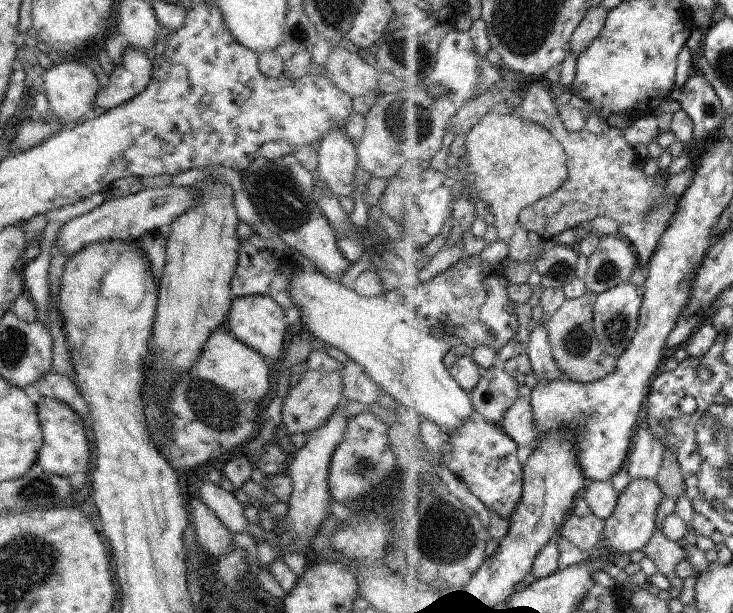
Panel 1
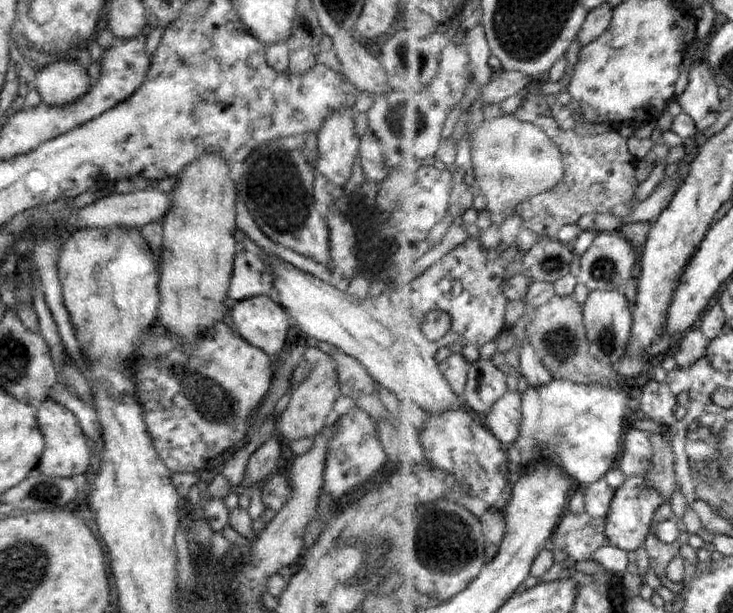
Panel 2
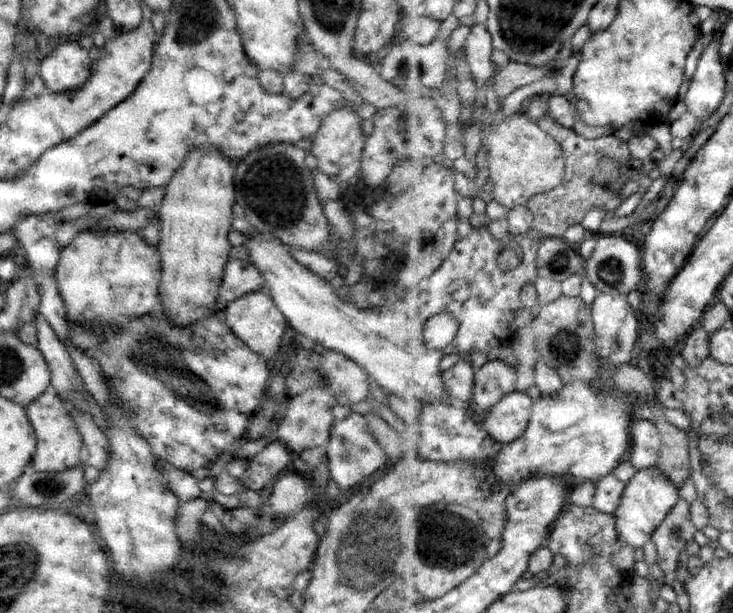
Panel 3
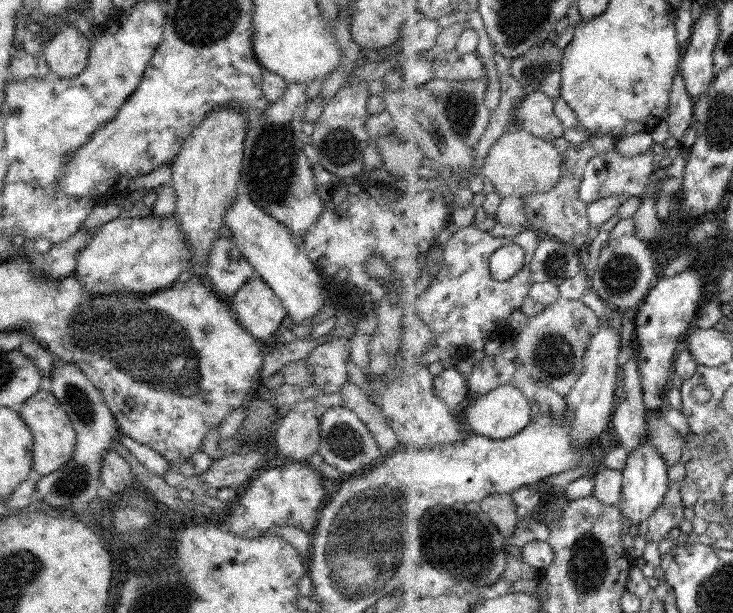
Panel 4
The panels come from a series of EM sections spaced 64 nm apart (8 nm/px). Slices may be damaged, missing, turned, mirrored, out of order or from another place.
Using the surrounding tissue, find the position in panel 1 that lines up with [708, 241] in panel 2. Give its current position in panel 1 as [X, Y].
[713, 244]

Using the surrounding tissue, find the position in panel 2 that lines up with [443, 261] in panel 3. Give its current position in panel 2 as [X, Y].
[432, 263]

